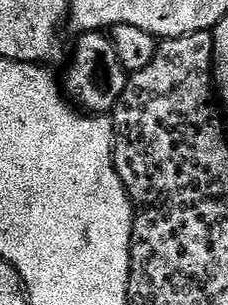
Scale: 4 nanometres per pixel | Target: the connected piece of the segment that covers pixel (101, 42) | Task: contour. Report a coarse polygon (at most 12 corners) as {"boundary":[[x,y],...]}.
{"boundary":[[83,32],[61,89],[92,116],[114,111],[128,72],[113,40]]}

